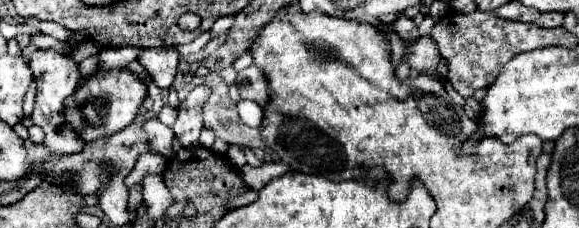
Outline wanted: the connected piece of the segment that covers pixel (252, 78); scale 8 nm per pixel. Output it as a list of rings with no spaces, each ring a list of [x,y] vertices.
[[[249,66],[247,70],[239,72],[237,86],[239,86],[241,98],[253,100],[259,106],[265,106],[265,98],[269,94],[269,88],[265,86],[265,78],[261,78],[261,70],[257,70],[257,66]]]

